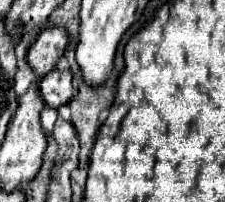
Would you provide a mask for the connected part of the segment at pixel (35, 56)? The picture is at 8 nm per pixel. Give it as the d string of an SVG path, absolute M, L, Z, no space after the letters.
M46 27L42 33L38 33L36 41L30 45L26 53L30 69L38 77L46 75L56 67L56 61L62 57L66 45L68 45L68 35L62 27Z

